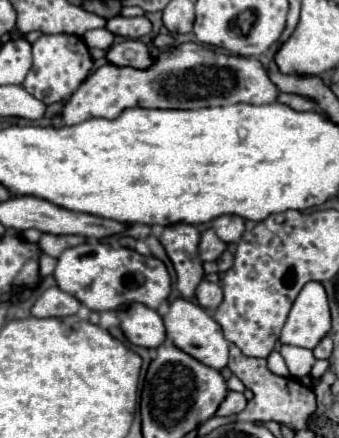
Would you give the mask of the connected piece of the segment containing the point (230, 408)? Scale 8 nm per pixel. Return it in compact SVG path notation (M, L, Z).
M230 391L228 393L228 397L224 399L224 403L220 405L220 409L218 409L218 413L216 415L224 415L224 417L230 417L230 415L236 415L236 413L240 413L244 407L246 407L246 397L244 397L244 393L236 393L236 391Z

